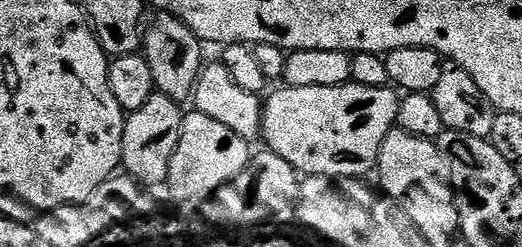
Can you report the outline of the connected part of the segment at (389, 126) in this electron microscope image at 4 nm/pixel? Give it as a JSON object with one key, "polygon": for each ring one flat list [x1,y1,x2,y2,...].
{"polygon":[[348,83,338,85,337,87,282,87,271,98,263,101,263,131,262,140,267,140,266,148,270,152,281,155,281,159,285,159,285,163,289,163,295,168,295,172,300,175,318,175,320,177,329,177,332,179,363,179,368,175,367,172,374,170,379,163,379,152,383,146,383,141,391,134,392,129,396,128,399,119,399,102,400,94,391,87,365,87,364,85,356,85]]}

